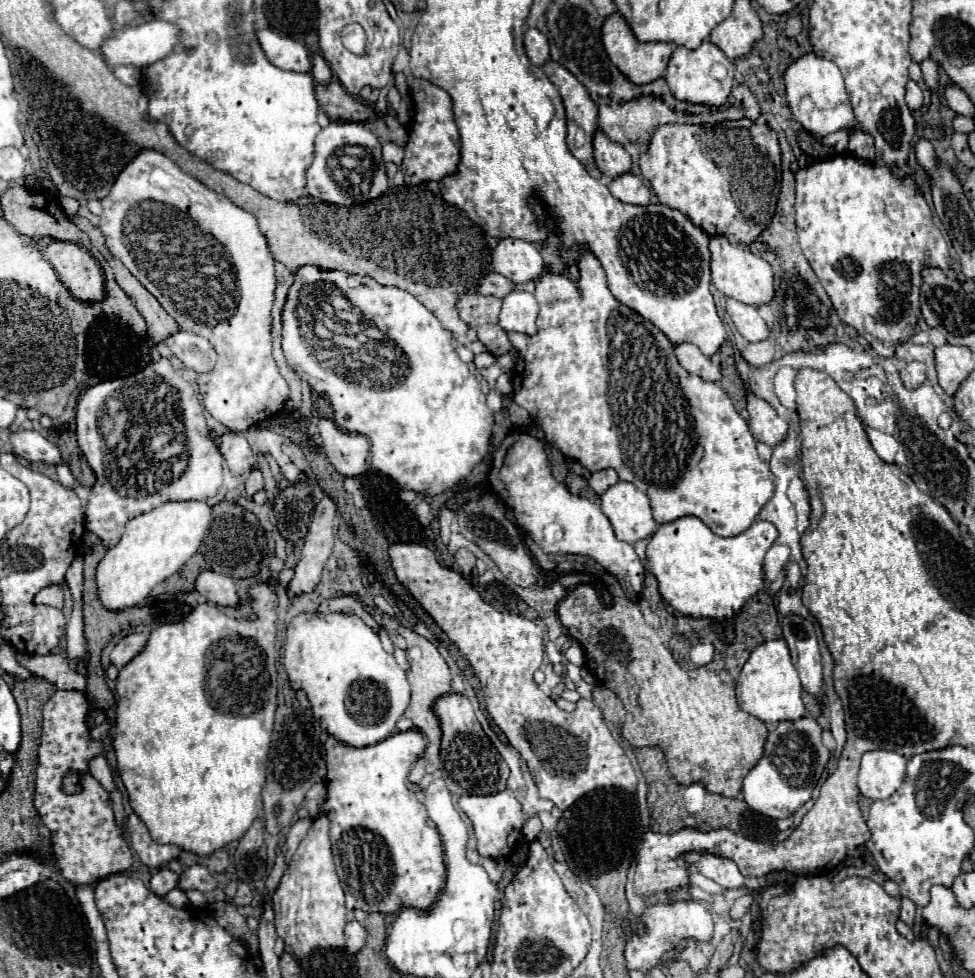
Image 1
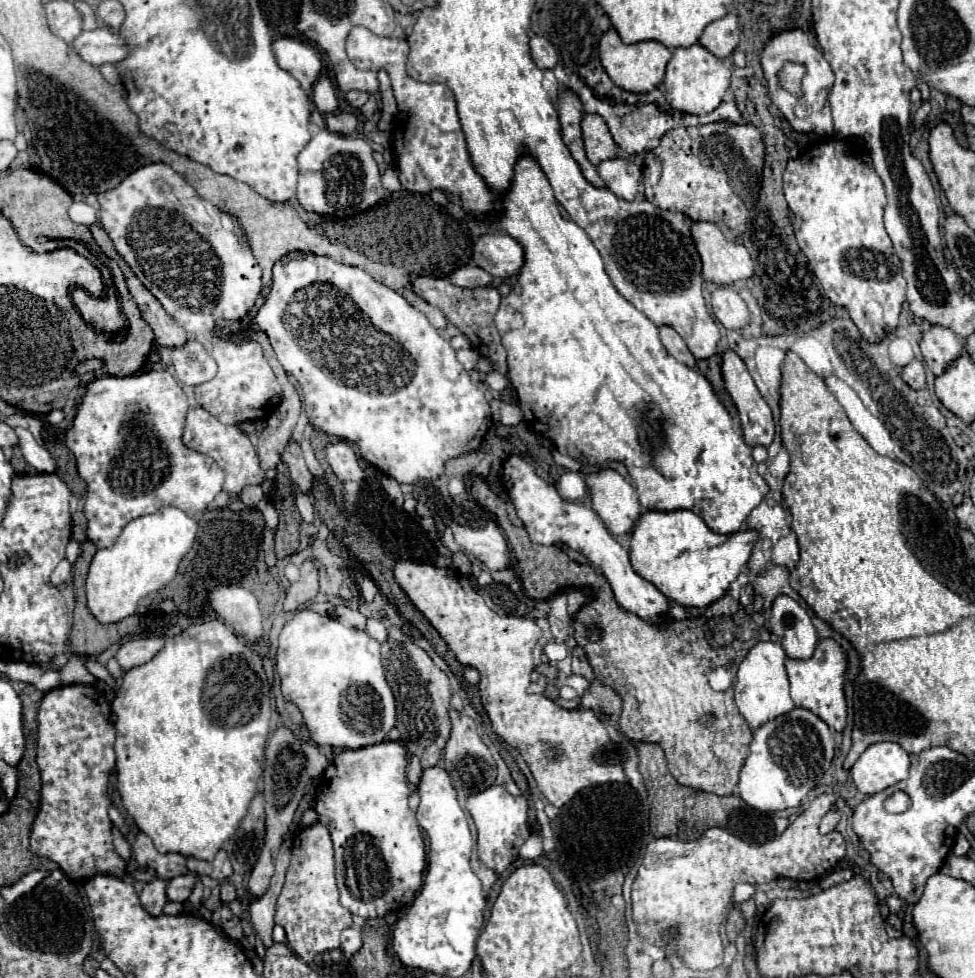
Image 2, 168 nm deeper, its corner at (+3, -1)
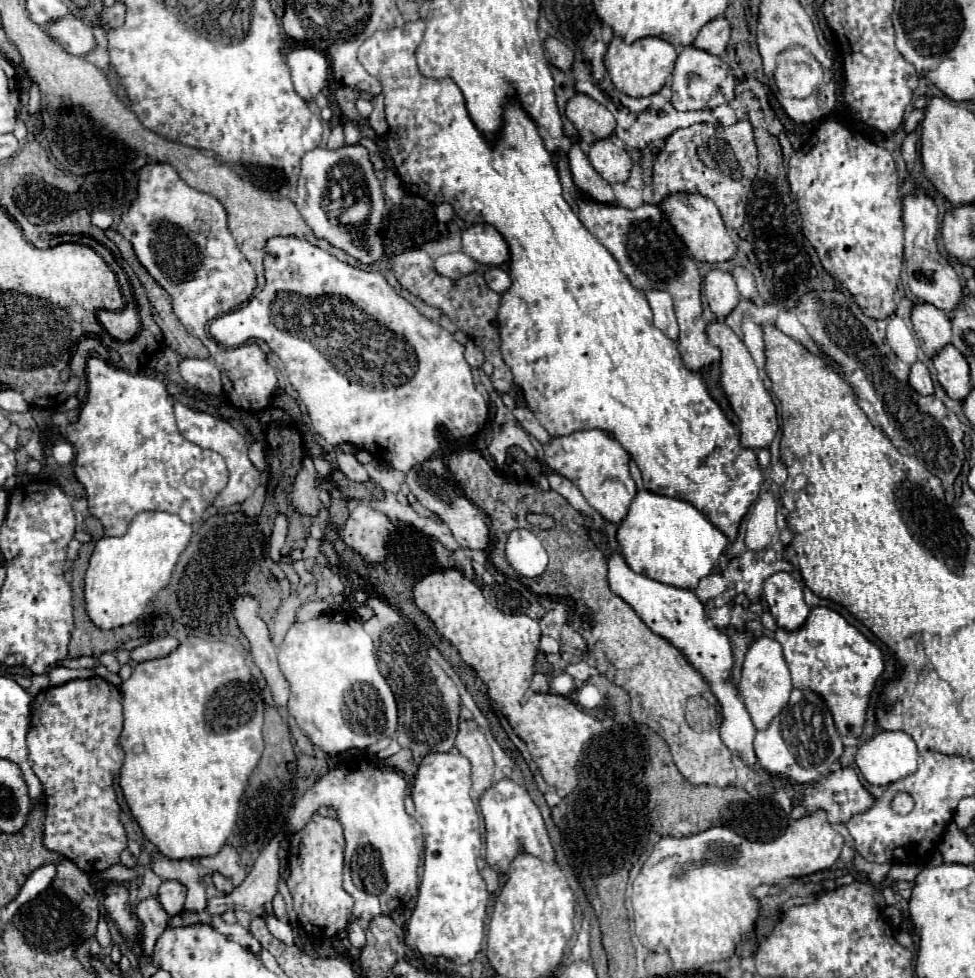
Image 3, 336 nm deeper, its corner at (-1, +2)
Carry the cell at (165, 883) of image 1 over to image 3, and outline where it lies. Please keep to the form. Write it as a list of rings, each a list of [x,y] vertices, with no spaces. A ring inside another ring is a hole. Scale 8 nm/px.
[[[149,897],[145,901],[141,901],[135,909],[137,921],[141,923],[141,957],[151,957],[153,955],[153,947],[159,939],[159,935],[165,931],[169,915],[165,913],[165,909],[159,905],[157,897]]]

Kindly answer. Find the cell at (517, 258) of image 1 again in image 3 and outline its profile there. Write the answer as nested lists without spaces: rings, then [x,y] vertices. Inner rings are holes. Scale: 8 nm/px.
[[[477,223],[463,231],[463,251],[487,267],[499,267],[509,261],[509,247],[505,239],[487,223]]]

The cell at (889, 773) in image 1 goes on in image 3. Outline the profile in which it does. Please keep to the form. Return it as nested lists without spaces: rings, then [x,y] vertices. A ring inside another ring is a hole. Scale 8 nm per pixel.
[[[879,731],[877,735],[859,745],[855,763],[871,785],[889,785],[897,779],[911,775],[917,769],[917,757],[919,757],[917,745],[913,737],[909,737],[905,731]]]

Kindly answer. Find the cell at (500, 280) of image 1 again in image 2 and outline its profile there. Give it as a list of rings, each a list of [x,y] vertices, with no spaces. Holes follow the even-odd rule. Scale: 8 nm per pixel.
[[[461,266],[449,276],[449,280],[461,288],[485,288],[493,282],[493,276],[477,266]]]

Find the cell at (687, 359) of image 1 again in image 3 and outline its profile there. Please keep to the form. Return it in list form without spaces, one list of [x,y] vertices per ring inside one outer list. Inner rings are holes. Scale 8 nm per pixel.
[[[651,289],[645,293],[647,301],[649,301],[649,307],[653,311],[653,325],[657,329],[661,329],[669,339],[677,341],[677,335],[679,335],[679,327],[677,327],[677,321],[675,321],[675,311],[673,311],[673,299],[667,291],[657,291],[657,289]]]

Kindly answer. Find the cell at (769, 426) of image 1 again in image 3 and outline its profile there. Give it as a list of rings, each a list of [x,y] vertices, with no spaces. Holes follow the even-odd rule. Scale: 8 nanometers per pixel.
[[[711,321],[705,329],[707,333],[707,341],[715,347],[721,349],[721,387],[731,403],[733,413],[739,417],[743,417],[743,427],[739,423],[739,433],[741,435],[741,445],[745,445],[747,449],[765,449],[771,445],[775,433],[777,433],[777,411],[773,405],[771,395],[767,393],[763,379],[759,377],[759,371],[755,367],[755,361],[749,353],[749,349],[745,347],[745,343],[735,335],[735,331],[725,325],[723,321]],[[743,407],[743,411],[741,411]]]

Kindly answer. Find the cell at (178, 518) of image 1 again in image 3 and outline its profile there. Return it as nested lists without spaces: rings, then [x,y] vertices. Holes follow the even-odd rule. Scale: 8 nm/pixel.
[[[165,511],[139,513],[123,537],[95,541],[85,575],[85,609],[99,629],[117,629],[137,621],[149,599],[167,587],[173,567],[191,539],[191,527]]]

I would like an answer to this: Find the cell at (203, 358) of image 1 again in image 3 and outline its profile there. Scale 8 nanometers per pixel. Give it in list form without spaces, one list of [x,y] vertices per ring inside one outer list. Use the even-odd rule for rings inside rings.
[[[183,359],[179,365],[181,377],[201,393],[223,397],[221,373],[213,359]]]

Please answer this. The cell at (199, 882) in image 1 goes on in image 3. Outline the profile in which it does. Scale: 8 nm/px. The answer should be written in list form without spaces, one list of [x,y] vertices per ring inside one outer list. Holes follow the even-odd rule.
[[[163,881],[157,893],[157,899],[161,907],[167,911],[167,915],[177,915],[183,911],[185,903],[185,887],[179,881]]]

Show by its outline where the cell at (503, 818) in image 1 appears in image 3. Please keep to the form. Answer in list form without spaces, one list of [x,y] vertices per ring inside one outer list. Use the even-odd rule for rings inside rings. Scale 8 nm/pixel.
[[[501,779],[499,783],[491,785],[483,793],[479,805],[481,805],[481,813],[485,817],[485,829],[487,829],[485,861],[493,869],[497,869],[499,873],[507,873],[509,863],[519,853],[519,849],[525,849],[527,853],[541,857],[543,861],[555,861],[553,845],[551,845],[549,835],[547,835],[541,811],[533,803],[531,795],[527,793],[527,789],[523,785],[517,785],[511,779]]]

